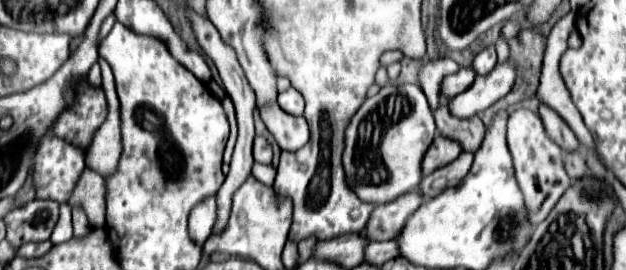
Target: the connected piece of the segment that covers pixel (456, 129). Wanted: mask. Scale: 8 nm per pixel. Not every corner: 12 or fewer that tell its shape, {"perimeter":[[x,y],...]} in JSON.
{"perimeter":[[440,98],[434,112],[436,128],[444,138],[476,152],[486,128],[478,116],[454,120]]}

